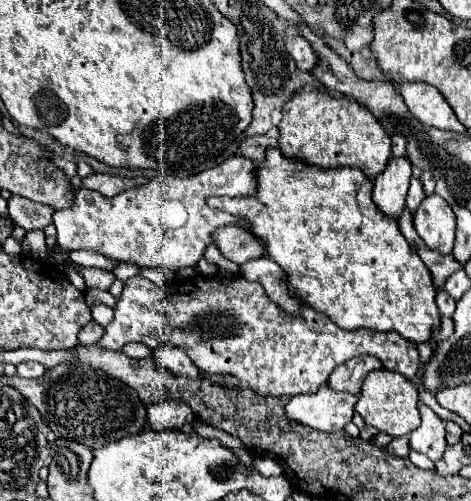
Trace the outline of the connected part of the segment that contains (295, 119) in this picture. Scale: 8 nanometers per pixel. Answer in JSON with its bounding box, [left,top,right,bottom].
[278,92,390,180]

